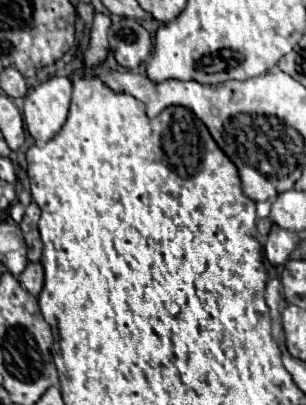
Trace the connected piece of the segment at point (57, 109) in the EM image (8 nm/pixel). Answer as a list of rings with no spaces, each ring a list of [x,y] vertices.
[[[53,76],[29,92],[23,106],[23,118],[29,134],[43,142],[53,138],[67,118],[69,102],[71,80],[65,76]]]

